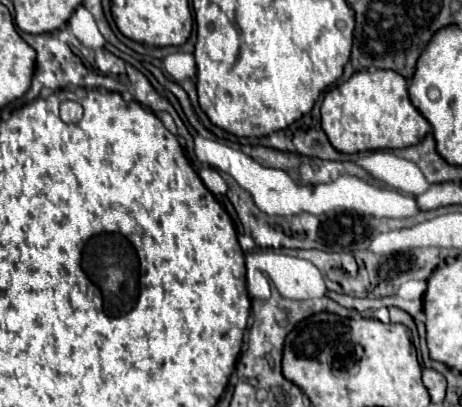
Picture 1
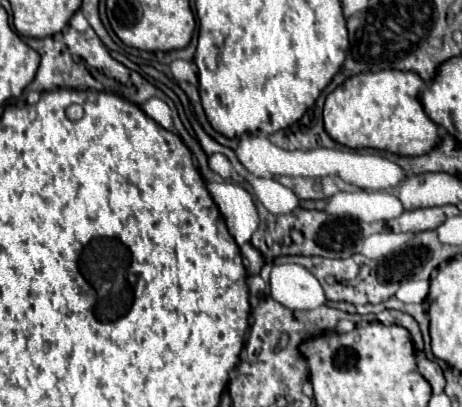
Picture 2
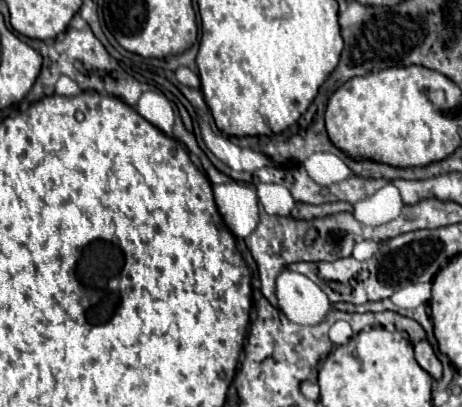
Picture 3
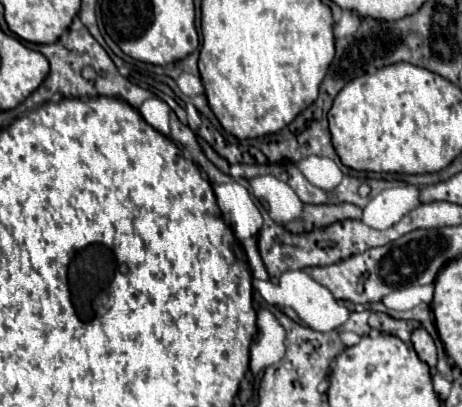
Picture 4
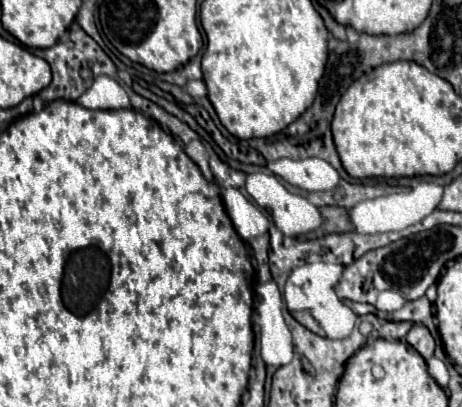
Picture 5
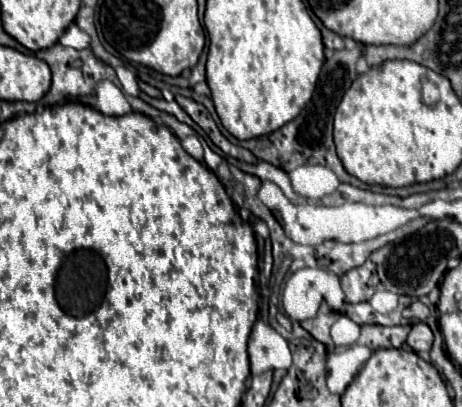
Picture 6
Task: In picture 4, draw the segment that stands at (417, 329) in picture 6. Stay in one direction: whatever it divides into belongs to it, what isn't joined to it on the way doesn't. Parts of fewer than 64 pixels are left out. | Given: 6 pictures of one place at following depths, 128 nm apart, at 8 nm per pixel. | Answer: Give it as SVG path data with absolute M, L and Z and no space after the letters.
M418 328L416 332L412 332L412 338L410 338L418 358L422 362L426 362L430 368L436 366L436 346L434 346L434 340L430 338L430 334L424 330L424 328Z

